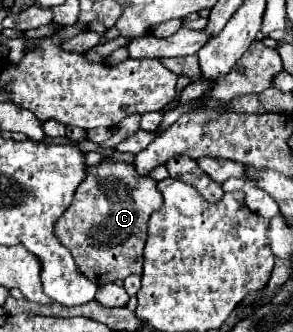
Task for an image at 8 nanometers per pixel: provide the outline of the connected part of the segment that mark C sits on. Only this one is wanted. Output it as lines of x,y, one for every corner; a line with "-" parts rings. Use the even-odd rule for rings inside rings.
106,157
102,163
88,167
86,179
74,193
70,207
54,225
56,237
70,249
80,273
96,285
122,281
142,271
142,251
148,219
162,207
162,197
152,177
140,177
130,163
-
102,239
124,239
102,241

